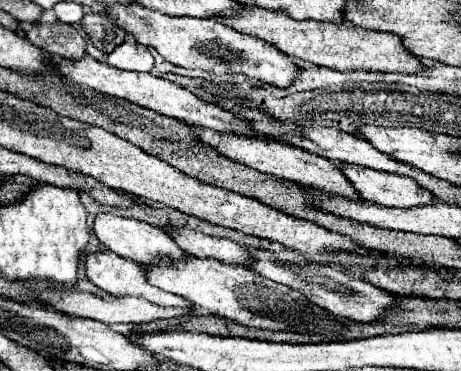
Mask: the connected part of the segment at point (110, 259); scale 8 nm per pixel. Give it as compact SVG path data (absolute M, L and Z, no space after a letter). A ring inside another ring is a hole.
M100 249L100 251L94 251L94 253L86 253L86 277L96 285L100 287L102 291L106 293L122 293L122 295L136 295L136 297L142 297L142 299L148 299L148 301L154 301L156 305L166 305L166 307L174 307L174 305L186 305L186 307L192 307L190 301L178 297L178 295L172 295L172 293L166 293L158 287L152 287L146 277L142 277L142 265L134 263L134 261L128 261L108 249Z

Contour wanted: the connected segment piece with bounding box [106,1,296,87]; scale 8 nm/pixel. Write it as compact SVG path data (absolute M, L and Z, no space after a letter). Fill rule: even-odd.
M130 1L128 5L112 5L106 9L106 15L126 33L130 33L140 45L154 47L168 63L188 67L188 69L204 69L208 73L244 73L250 79L258 79L264 83L272 83L276 87L288 87L296 77L296 65L288 55L274 49L274 45L266 45L250 35L238 33L236 29L216 21L214 17L196 19L196 17L170 17L156 9L148 9Z

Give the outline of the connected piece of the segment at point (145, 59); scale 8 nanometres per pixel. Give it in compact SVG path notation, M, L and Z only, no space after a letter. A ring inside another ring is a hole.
M124 41L108 55L108 65L124 71L152 71L154 59L148 49L138 47L134 41Z

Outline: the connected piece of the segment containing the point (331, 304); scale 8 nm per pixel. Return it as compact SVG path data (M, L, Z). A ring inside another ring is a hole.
M254 249L254 251L250 251L248 267L270 281L276 281L290 289L300 291L302 295L306 295L308 301L316 303L318 307L328 309L330 313L334 313L338 317L348 317L358 323L374 321L374 317L378 317L378 313L382 313L382 309L386 309L386 305L390 305L390 301L394 299L384 289L370 285L368 281L356 279L354 275L346 273L340 267L320 265L320 263L314 263L312 259L302 259L302 257L298 261L298 253L294 253L292 249L282 249L282 251Z

